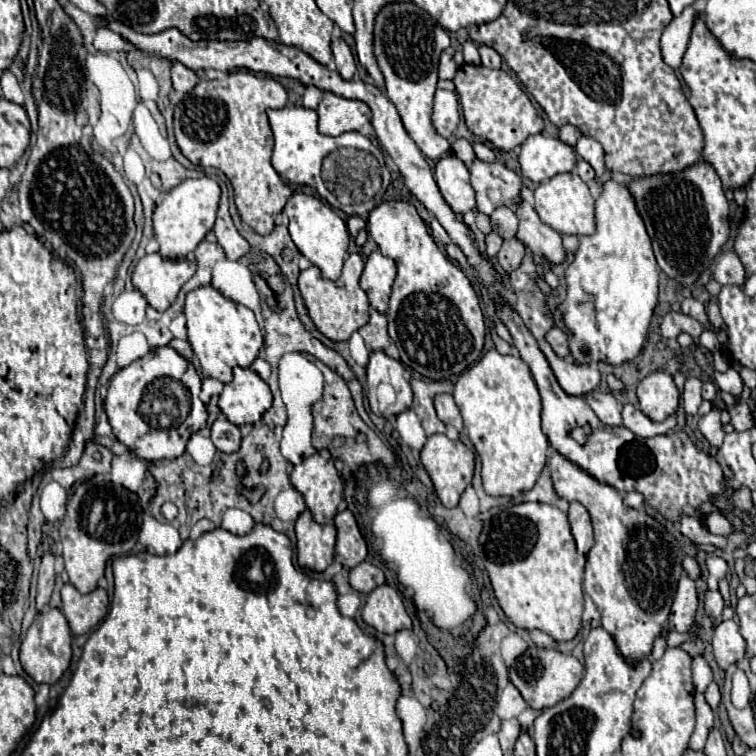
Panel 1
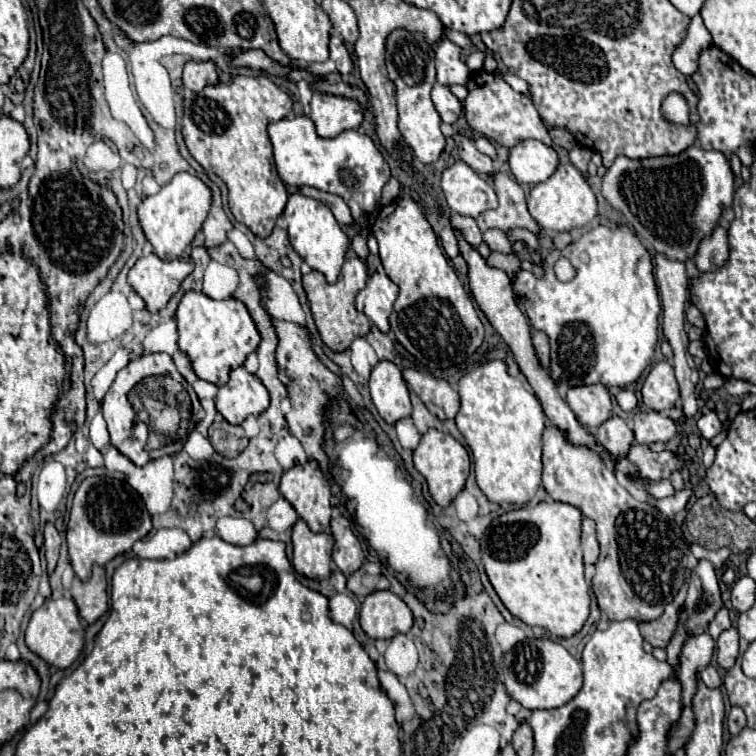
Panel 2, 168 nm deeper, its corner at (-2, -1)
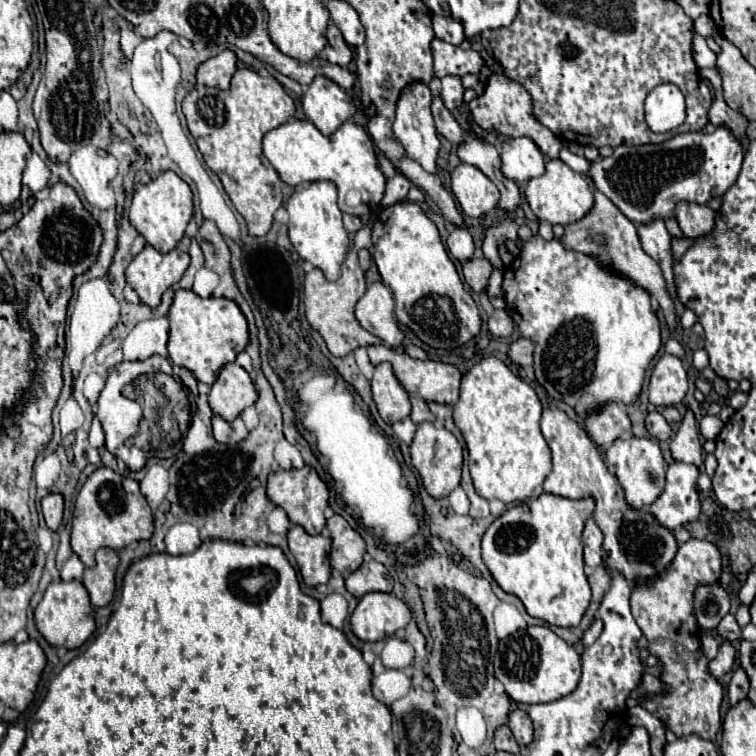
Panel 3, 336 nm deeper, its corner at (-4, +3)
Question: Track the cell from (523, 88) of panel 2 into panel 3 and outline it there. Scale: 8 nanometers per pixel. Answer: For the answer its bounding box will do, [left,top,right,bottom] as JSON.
[433,38,504,76]

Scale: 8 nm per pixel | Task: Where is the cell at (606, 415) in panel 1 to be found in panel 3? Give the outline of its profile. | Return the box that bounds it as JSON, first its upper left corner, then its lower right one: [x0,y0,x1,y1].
[605,436,669,508]

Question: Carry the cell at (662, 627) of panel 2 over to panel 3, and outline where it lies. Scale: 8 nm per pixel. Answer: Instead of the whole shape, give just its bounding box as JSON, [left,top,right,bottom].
[631,538,723,740]

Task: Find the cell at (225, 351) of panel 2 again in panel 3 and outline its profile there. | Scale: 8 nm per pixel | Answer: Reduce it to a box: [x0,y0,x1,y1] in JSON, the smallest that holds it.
[169,290,249,384]

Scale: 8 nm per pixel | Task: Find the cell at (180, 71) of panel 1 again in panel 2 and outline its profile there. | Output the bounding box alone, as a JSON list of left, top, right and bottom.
[183,62,219,92]

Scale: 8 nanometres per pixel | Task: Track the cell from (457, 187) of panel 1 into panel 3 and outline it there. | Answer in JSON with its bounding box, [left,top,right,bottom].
[451,164,499,218]

